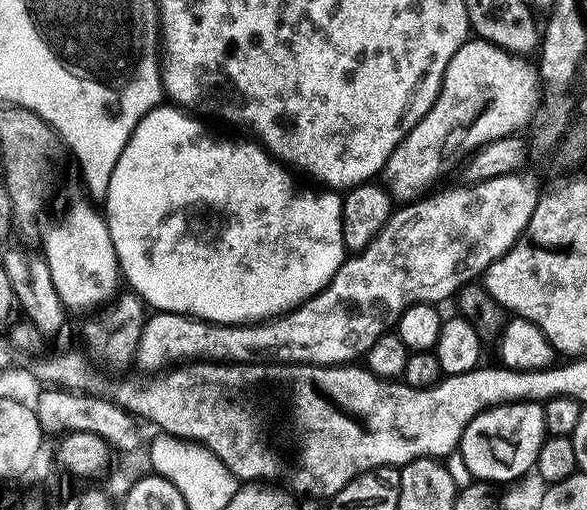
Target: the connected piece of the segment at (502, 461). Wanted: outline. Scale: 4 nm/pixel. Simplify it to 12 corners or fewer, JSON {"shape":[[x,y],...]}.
{"shape":[[544,406],[479,413],[458,457],[480,483],[533,472]]}

